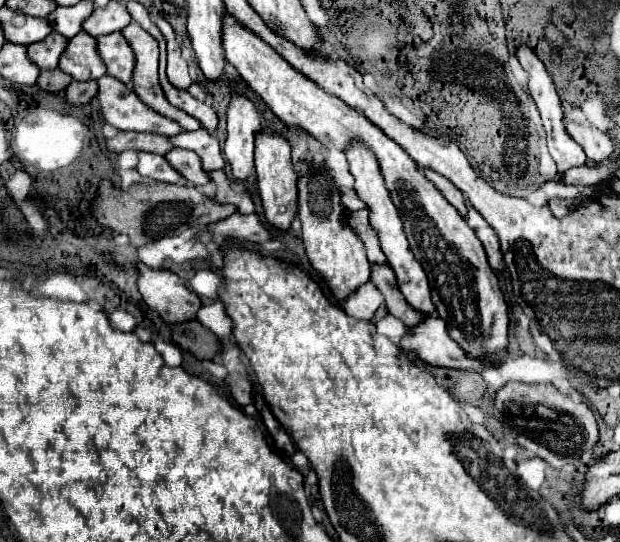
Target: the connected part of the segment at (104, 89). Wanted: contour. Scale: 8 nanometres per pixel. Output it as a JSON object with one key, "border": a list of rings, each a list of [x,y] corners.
{"border":[[[102,76],[98,80],[98,100],[104,120],[118,130],[154,132],[162,136],[176,136],[182,132],[174,120],[170,122],[164,116],[158,116],[158,112],[150,112],[150,108],[134,96],[134,90],[128,84],[114,80],[112,76]]]}

